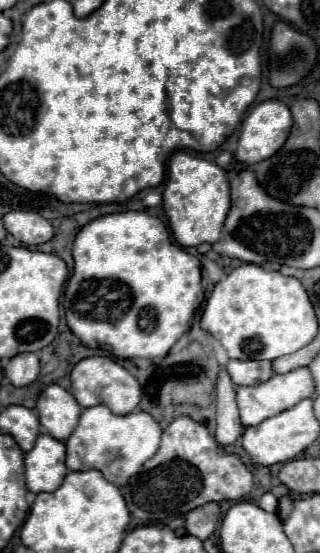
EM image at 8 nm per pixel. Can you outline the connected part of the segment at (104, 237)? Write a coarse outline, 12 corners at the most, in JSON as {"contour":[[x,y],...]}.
{"contour":[[164,221],[84,225],[64,291],[86,347],[156,359],[188,331],[200,261]]}

